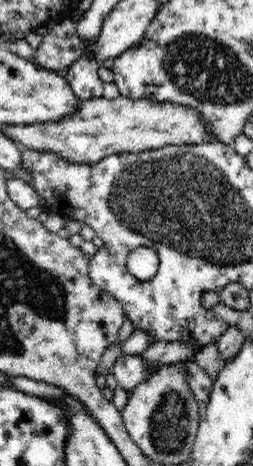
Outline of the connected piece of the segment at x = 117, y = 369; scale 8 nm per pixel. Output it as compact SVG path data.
M122 354L116 359L110 371L117 380L118 388L130 393L156 370L156 367L150 367L140 355Z

